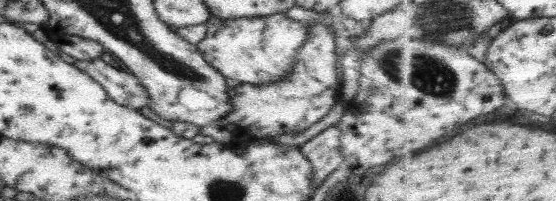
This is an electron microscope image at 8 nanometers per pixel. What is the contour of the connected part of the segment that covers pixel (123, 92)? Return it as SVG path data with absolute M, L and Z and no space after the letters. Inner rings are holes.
M102 59L74 61L74 67L84 70L95 79L112 101L132 110L152 114L152 110L149 109L148 92L134 74L122 68L118 69L114 65L108 65Z

